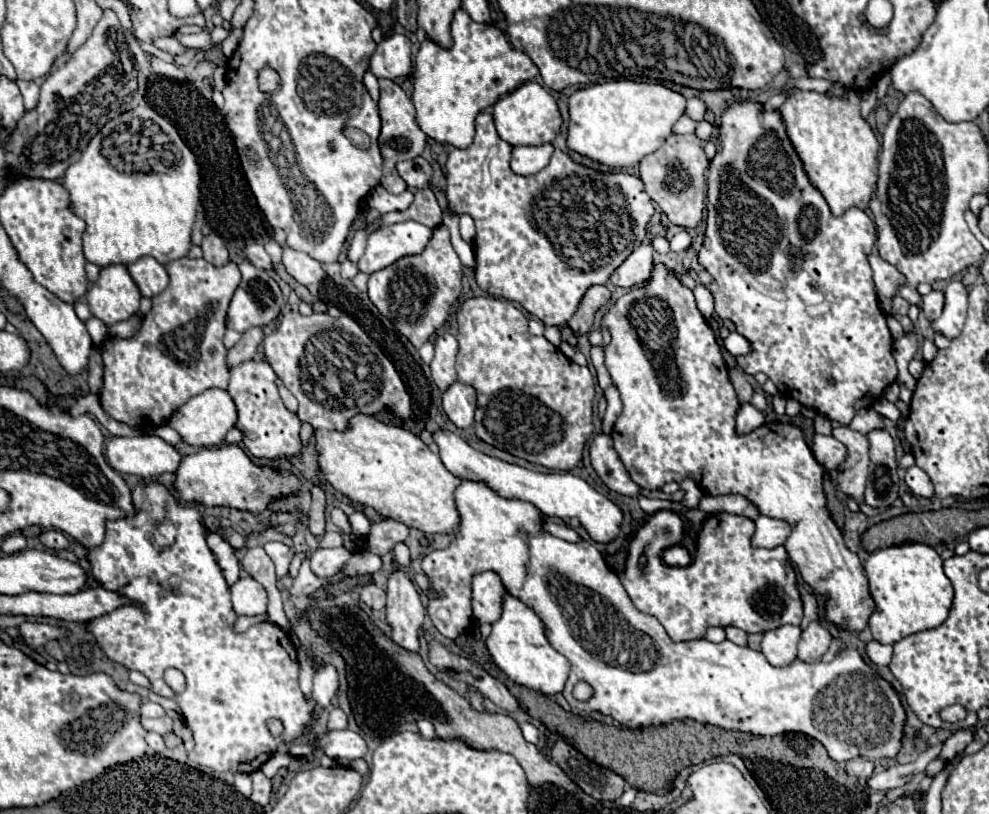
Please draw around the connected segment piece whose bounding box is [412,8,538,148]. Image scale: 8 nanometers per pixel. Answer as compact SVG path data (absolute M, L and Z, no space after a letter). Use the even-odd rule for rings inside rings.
M460 8L450 24L452 46L440 48L430 42L420 44L414 70L412 102L418 112L418 124L430 138L456 148L470 146L474 138L474 118L482 108L490 108L502 94L518 84L534 80L538 70L520 50L512 48L506 34L494 24L478 24Z

